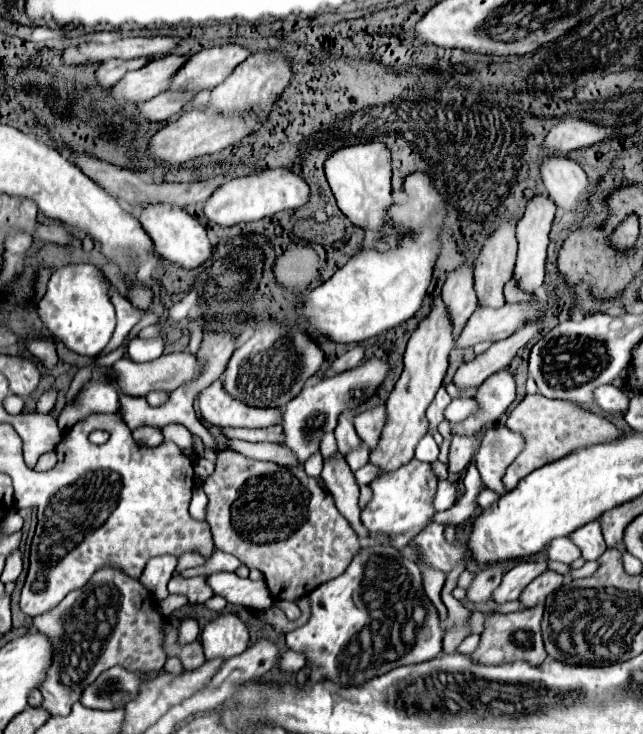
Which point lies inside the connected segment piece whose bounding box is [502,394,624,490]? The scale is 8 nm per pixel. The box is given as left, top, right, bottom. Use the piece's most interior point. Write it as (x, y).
(553, 429)

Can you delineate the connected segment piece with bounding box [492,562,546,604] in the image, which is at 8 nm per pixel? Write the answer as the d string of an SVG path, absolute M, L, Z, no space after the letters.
M518 562L512 570L504 574L500 586L492 594L492 600L496 604L516 600L524 590L524 586L528 586L544 570L546 570L546 562Z

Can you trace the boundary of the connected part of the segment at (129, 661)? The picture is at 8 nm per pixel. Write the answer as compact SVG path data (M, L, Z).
M102 568L84 588L70 592L52 612L32 618L30 620L32 628L46 632L46 636L50 636L54 646L52 668L48 670L44 684L40 686L40 692L44 696L42 708L50 716L68 716L72 704L80 700L82 690L112 666L122 666L130 672L142 672L142 674L160 672L166 662L166 654L162 650L164 636L160 632L164 616L156 614L154 604L156 604L154 596L138 580L128 580L128 576L124 576L122 572L114 572L114 568Z

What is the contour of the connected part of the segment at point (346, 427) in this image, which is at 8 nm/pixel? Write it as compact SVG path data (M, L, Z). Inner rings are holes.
M340 416L340 422L338 422L334 434L336 434L336 440L338 440L338 450L340 450L344 456L346 456L350 450L354 450L354 448L358 448L358 446L362 444L360 436L358 436L356 430L354 430L352 420L348 420L346 416Z

